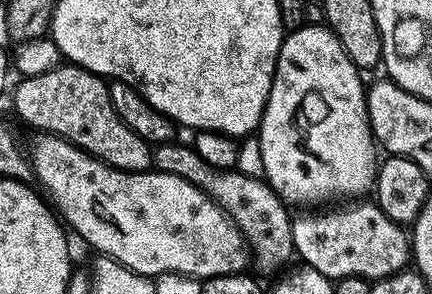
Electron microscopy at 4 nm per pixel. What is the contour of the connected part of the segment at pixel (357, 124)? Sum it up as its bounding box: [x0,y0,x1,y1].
[258,23,378,206]

